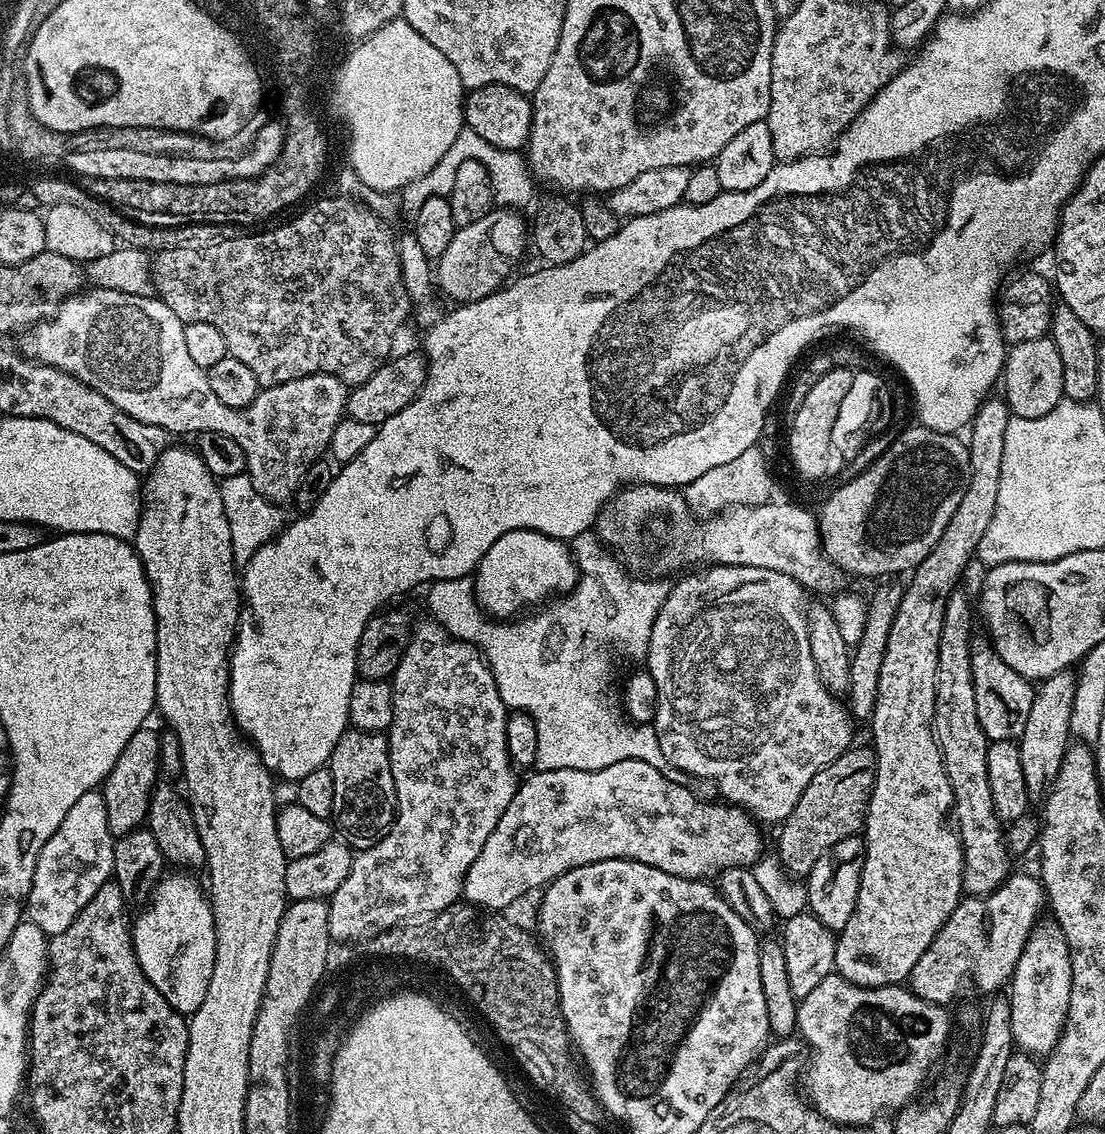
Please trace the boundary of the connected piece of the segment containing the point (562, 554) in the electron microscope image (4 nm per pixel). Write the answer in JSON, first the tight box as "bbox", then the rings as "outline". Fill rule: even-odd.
{"bbox":[474,528,577,618],"outline":[[[523,528],[510,530],[510,534],[502,534],[502,538],[498,538],[498,542],[494,542],[490,550],[486,550],[474,573],[474,587],[476,600],[489,617],[512,618],[533,606],[543,605],[561,594],[571,592],[576,587],[577,579],[576,557],[573,556],[571,547],[565,541],[555,540],[541,532]]]}

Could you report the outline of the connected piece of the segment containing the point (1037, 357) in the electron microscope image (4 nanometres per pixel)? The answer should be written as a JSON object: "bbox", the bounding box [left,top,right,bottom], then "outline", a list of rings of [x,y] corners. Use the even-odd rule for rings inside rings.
{"bbox":[1002,338,1065,418],"outline":[[[1050,338],[1034,342],[1018,342],[1007,349],[1002,373],[1002,398],[1008,403],[1012,416],[1042,418],[1065,399],[1062,386],[1062,357]]]}

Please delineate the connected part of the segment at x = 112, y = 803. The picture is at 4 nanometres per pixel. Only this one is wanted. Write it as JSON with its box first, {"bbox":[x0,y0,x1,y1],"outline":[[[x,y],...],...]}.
{"bbox":[102,726,162,838],"outline":[[[145,726],[139,728],[139,730],[134,734],[134,738],[130,738],[130,742],[126,742],[126,750],[122,750],[122,754],[118,754],[118,762],[114,762],[114,770],[110,770],[110,774],[104,780],[102,785],[102,791],[104,793],[104,801],[106,802],[106,822],[110,826],[113,837],[119,838],[127,834],[128,832],[133,832],[138,827],[141,827],[147,821],[148,818],[148,806],[150,804],[150,798],[152,797],[152,789],[156,787],[158,783],[158,777],[156,777],[156,771],[160,768],[159,756],[162,755],[162,749],[160,747],[160,737],[154,731],[150,730],[151,727]]]}

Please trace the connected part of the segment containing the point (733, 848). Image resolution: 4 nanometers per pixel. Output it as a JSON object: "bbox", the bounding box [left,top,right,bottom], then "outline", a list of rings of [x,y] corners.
{"bbox":[462,760,764,910],"outline":[[[623,760],[622,762],[614,762],[614,766],[606,766],[602,770],[546,770],[545,772],[536,770],[531,774],[533,776],[523,777],[522,783],[517,787],[514,798],[510,798],[510,806],[506,806],[506,814],[502,814],[502,818],[498,818],[498,826],[494,826],[494,834],[490,834],[490,838],[486,838],[486,846],[482,846],[482,854],[478,854],[478,858],[474,858],[474,866],[470,866],[470,870],[466,874],[464,879],[464,890],[462,893],[463,899],[469,904],[476,905],[481,910],[508,910],[512,903],[515,902],[519,896],[524,896],[527,892],[532,892],[543,889],[545,886],[552,883],[553,880],[558,879],[562,874],[566,874],[566,870],[574,870],[578,866],[586,866],[590,862],[602,862],[603,860],[637,860],[638,862],[646,862],[646,866],[654,866],[658,870],[662,870],[666,874],[674,874],[675,876],[681,876],[687,880],[699,880],[707,877],[707,872],[713,872],[713,874],[719,874],[726,868],[746,868],[755,865],[755,860],[760,856],[760,847],[763,846],[764,840],[760,837],[761,825],[757,823],[751,812],[744,811],[743,808],[737,808],[727,802],[719,802],[720,804],[712,804],[716,802],[709,802],[707,799],[701,798],[697,793],[693,792],[688,784],[679,784],[674,782],[670,778],[666,778],[658,770],[654,770],[654,766],[650,766],[650,762],[638,762],[637,760]]]}

